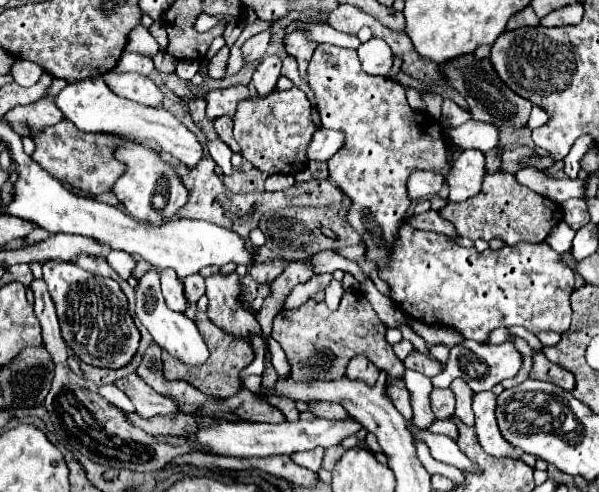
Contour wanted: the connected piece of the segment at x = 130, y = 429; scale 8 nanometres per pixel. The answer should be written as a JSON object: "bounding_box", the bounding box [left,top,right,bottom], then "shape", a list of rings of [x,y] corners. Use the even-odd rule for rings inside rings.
{"bounding_box":[31,279,209,473],"shape":[[[35,279],[31,283],[31,291],[35,295],[35,315],[43,327],[43,345],[47,347],[47,351],[55,363],[53,387],[43,405],[49,411],[53,431],[61,445],[89,457],[93,463],[107,465],[107,467],[121,467],[121,469],[129,469],[129,471],[137,471],[137,473],[163,469],[171,459],[191,453],[191,451],[209,453],[207,447],[193,445],[185,437],[157,437],[157,435],[145,433],[143,429],[129,423],[125,413],[121,409],[117,409],[115,405],[111,405],[105,397],[101,397],[97,393],[97,389],[91,389],[79,375],[75,375],[67,365],[67,345],[61,337],[55,305],[53,305],[51,297],[47,295],[45,283]]]}

